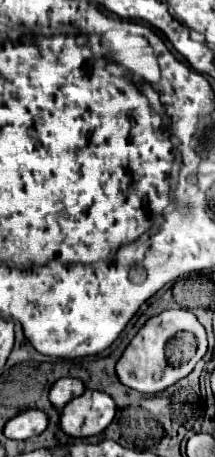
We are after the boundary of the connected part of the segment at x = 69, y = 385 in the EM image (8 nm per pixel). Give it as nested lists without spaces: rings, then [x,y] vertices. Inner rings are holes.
[[[62,377],[54,383],[54,387],[50,389],[50,403],[56,409],[62,409],[68,401],[72,401],[74,397],[78,397],[84,391],[84,383],[80,379],[70,379],[70,377]]]

